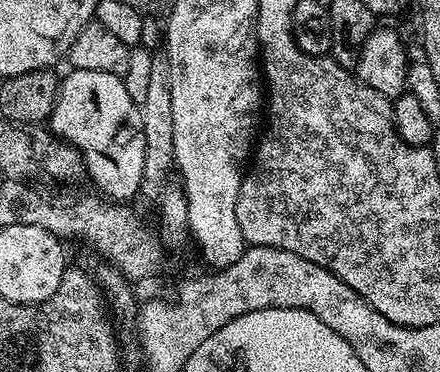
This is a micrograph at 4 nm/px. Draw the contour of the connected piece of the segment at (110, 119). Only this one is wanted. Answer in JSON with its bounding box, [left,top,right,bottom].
[49,69,145,201]

